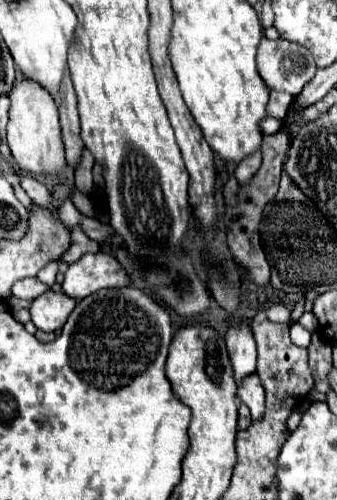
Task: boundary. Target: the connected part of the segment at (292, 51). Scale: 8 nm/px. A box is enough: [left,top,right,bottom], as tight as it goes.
[257,37,317,97]

